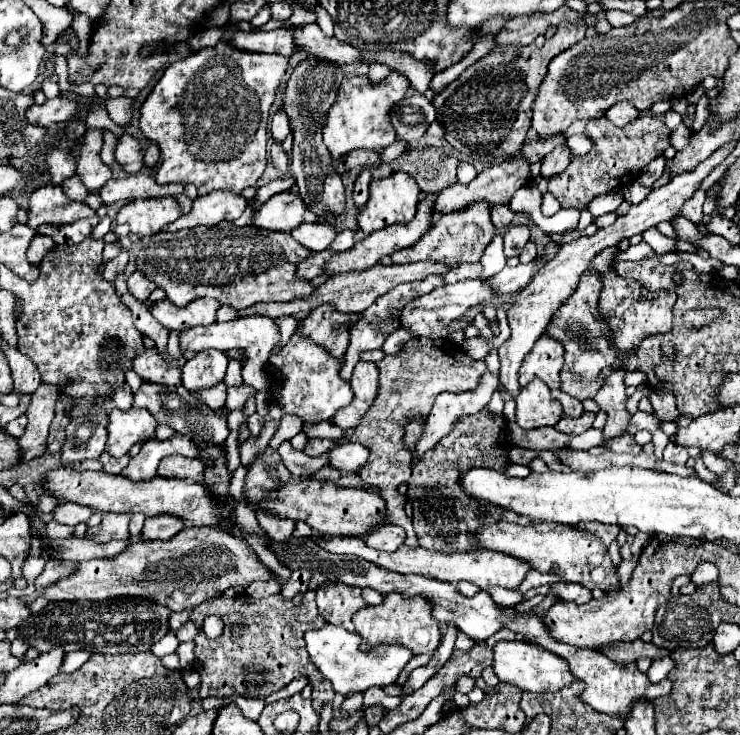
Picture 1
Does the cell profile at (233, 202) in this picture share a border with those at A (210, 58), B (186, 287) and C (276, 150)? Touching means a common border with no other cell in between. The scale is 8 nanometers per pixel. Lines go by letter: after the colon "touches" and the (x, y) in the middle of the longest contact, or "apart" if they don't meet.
A: touches (220, 189)
B: touches (199, 225)
C: apart

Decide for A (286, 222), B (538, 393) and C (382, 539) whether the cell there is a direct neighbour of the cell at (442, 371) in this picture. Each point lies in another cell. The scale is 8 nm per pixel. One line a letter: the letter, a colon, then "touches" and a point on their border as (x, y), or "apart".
A: apart
B: apart
C: touches (395, 523)

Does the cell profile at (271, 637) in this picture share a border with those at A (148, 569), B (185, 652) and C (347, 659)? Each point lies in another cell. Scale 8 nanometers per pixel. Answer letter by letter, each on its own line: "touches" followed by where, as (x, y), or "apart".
A: touches (208, 600)
B: touches (193, 654)
C: touches (305, 641)

